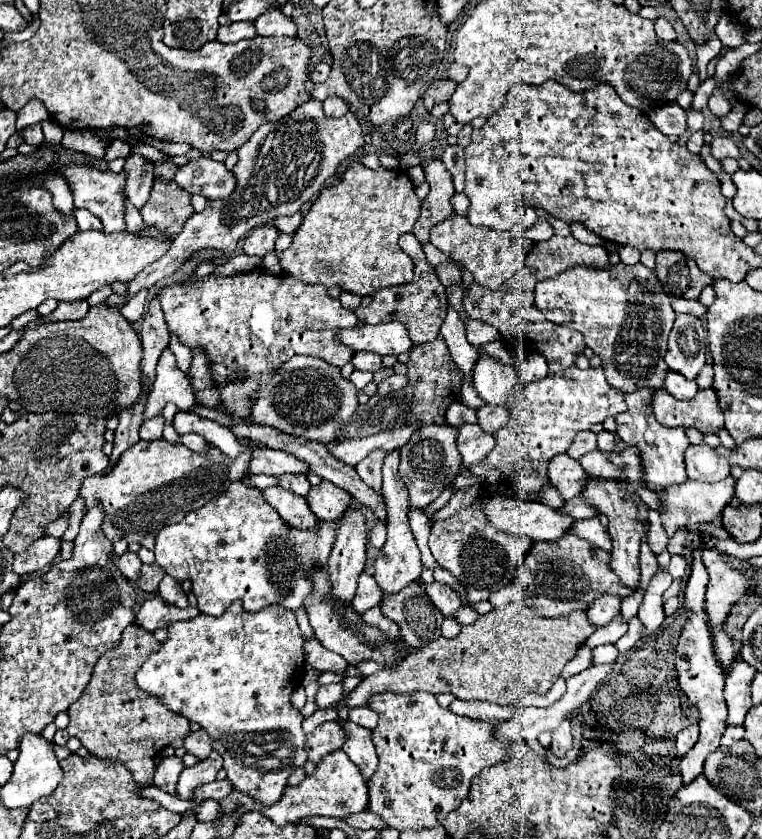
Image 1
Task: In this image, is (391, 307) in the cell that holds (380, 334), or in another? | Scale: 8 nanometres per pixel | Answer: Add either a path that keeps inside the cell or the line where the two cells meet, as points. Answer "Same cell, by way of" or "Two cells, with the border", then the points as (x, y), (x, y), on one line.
Two cells, with the border (365, 324), (377, 325), (380, 323), (390, 323), (390, 321), (404, 323), (405, 328), (408, 328), (410, 339), (412, 339), (415, 345)

